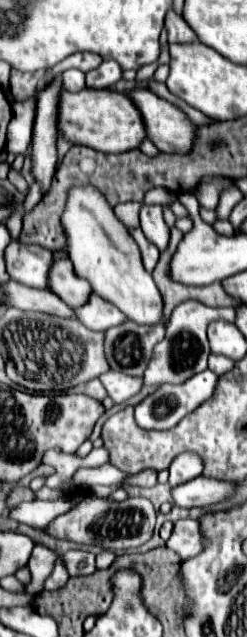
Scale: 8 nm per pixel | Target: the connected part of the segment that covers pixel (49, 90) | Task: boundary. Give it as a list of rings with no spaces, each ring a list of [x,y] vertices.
[[[60,79],[46,85],[38,95],[36,107],[36,121],[34,121],[34,135],[32,135],[32,163],[34,175],[42,185],[42,191],[50,189],[54,171],[56,171],[56,139],[58,139],[58,125],[56,125],[56,111],[58,111],[58,93],[60,93]]]

